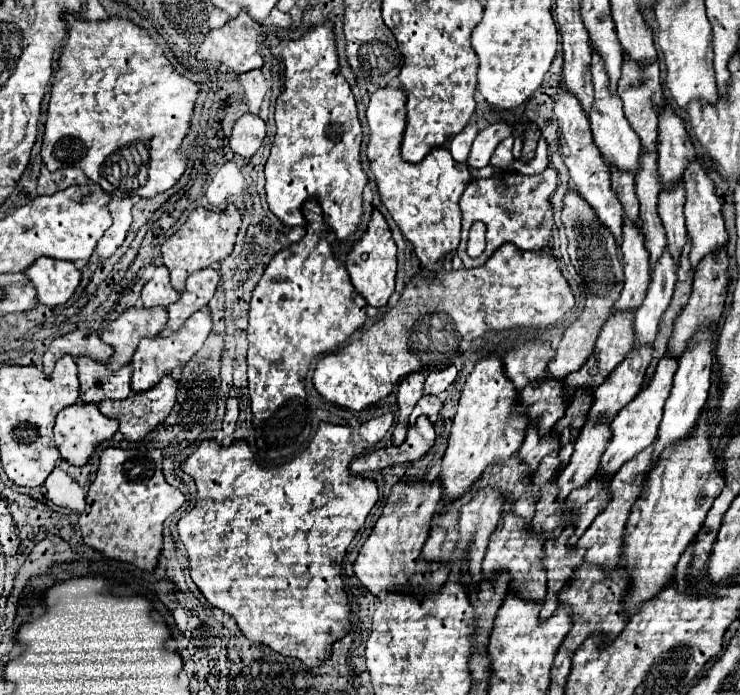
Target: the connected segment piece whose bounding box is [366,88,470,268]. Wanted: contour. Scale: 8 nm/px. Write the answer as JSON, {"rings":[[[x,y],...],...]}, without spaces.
{"rings":[[[380,88],[370,96],[366,108],[366,120],[370,140],[366,146],[366,158],[376,178],[378,194],[402,236],[412,242],[414,252],[422,266],[432,268],[440,264],[448,254],[454,254],[460,242],[460,208],[458,200],[470,182],[466,164],[458,164],[452,154],[438,146],[422,162],[408,164],[400,158],[400,142],[406,127],[406,96],[402,90]]]}

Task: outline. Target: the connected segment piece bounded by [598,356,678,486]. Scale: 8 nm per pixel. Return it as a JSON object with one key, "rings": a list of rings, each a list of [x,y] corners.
{"rings":[[[664,356],[656,368],[656,374],[652,376],[648,388],[640,390],[640,394],[630,402],[626,404],[626,408],[622,408],[618,412],[618,416],[610,422],[610,430],[612,430],[612,438],[608,440],[606,444],[606,450],[600,458],[600,464],[598,464],[598,482],[604,486],[610,482],[610,478],[628,462],[632,460],[638,452],[642,452],[646,446],[650,446],[654,442],[654,436],[656,436],[656,430],[658,430],[658,424],[660,424],[660,418],[662,418],[662,408],[664,408],[664,402],[666,402],[666,396],[670,392],[670,384],[672,384],[672,378],[674,378],[674,372],[676,372],[676,366],[678,366],[678,360],[672,358],[672,356]]]}

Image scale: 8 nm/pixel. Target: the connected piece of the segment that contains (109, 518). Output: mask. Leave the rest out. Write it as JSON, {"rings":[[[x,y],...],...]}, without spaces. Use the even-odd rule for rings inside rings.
{"rings":[[[104,448],[96,480],[86,496],[86,510],[80,514],[84,544],[104,552],[106,558],[132,562],[152,570],[162,550],[162,524],[184,504],[184,494],[170,486],[162,474],[162,452],[140,448]]]}

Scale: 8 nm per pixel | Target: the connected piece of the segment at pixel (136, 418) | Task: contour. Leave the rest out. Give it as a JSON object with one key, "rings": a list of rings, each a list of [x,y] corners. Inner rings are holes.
{"rings":[[[166,374],[150,390],[146,390],[146,392],[134,392],[134,394],[130,394],[124,400],[110,400],[110,398],[106,398],[106,400],[102,400],[98,404],[98,408],[100,408],[100,412],[104,416],[116,418],[120,422],[120,432],[124,434],[126,440],[138,442],[138,440],[142,440],[150,430],[154,430],[170,414],[170,410],[172,410],[172,406],[176,402],[176,392],[178,392],[178,382],[170,374]]]}

